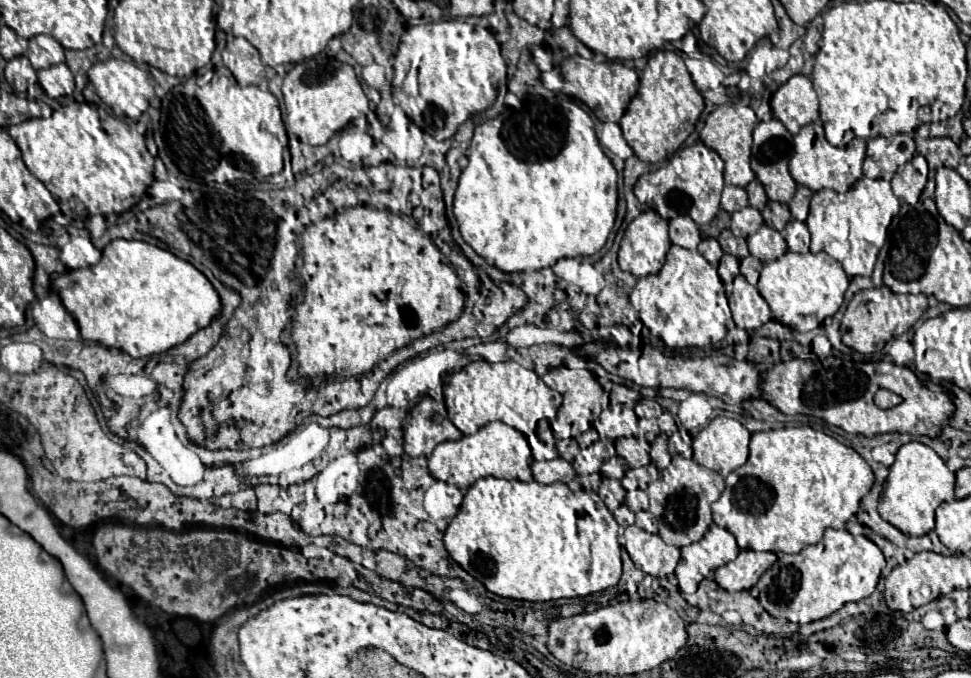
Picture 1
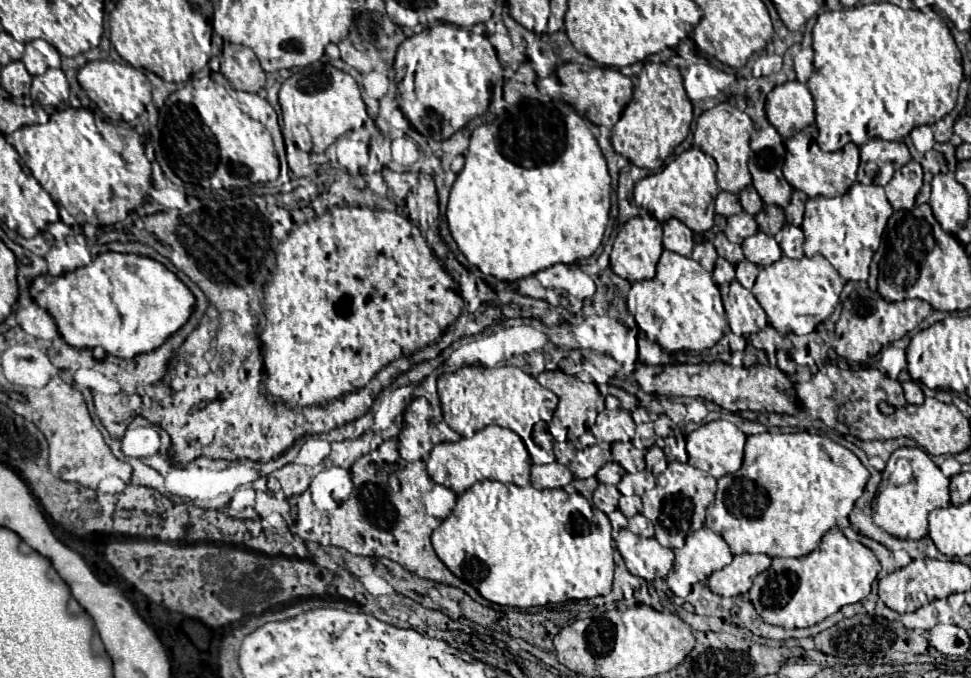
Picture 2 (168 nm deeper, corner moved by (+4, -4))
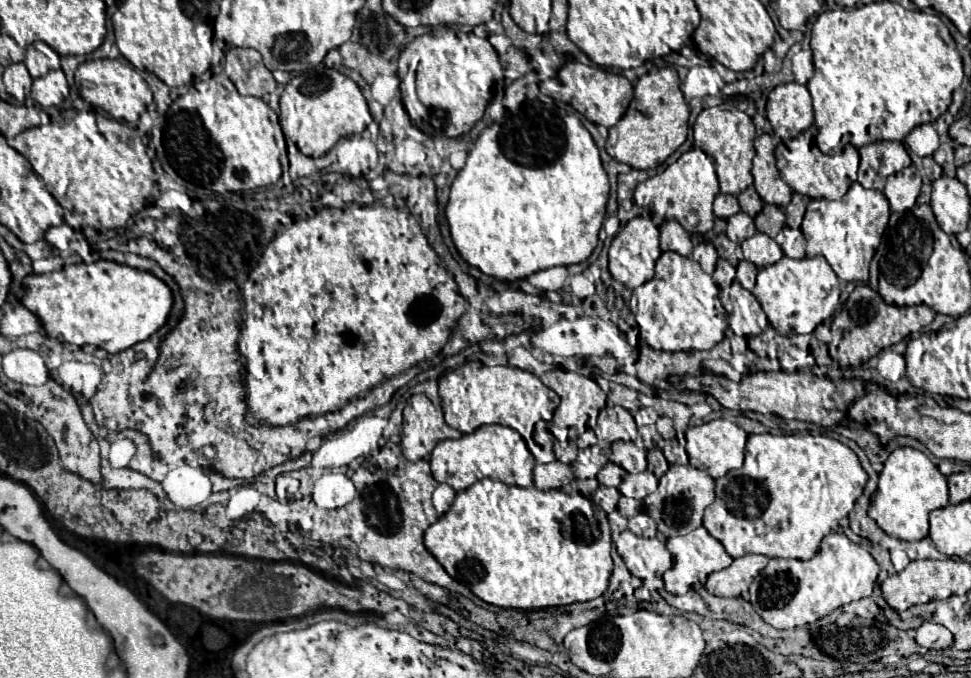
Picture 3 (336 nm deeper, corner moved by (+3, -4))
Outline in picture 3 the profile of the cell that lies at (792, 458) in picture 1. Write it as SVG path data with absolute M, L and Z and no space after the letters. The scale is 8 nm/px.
M822 433L816 436L811 434L751 434L747 438L747 448L745 448L745 459L743 466L739 470L731 470L727 472L723 478L717 478L715 480L715 502L705 510L705 516L703 516L703 526L707 528L707 532L717 538L723 548L727 550L727 554L731 558L739 558L739 556L745 556L745 554L763 554L767 558L797 558L797 560L809 560L815 556L821 540L837 530L840 526L840 521L846 519L849 515L849 512L853 510L853 504L855 500L863 494L863 488L865 488L865 482L867 482L867 472L861 468L859 464L859 458L855 456L855 452L841 444L839 440L833 440L827 434Z

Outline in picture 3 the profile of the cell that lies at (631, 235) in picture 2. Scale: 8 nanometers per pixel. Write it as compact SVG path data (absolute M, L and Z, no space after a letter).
M637 216L637 218L629 220L613 238L611 248L609 248L609 272L617 282L621 282L633 290L653 278L653 266L659 256L661 256L659 228L649 218Z

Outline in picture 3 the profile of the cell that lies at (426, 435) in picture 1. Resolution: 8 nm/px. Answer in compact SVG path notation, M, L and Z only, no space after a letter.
M425 394L411 396L403 408L403 456L411 462L429 460L435 444L447 438L461 438L461 432L445 424L443 412Z

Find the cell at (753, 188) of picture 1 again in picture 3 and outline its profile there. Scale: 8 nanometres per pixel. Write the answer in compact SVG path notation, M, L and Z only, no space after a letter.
M749 186L747 190L743 190L739 196L739 206L743 212L747 212L751 218L755 218L761 210L763 210L763 200L759 198L759 194L755 192L753 186Z

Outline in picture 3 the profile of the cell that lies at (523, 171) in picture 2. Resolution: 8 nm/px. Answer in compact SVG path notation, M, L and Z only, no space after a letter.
M537 100L527 116L505 114L501 122L487 126L479 134L467 164L450 186L445 214L461 258L487 276L513 282L545 268L585 262L597 246L607 196L609 180L587 128L567 106Z

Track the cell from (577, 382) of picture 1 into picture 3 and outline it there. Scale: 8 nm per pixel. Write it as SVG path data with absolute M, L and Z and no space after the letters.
M547 370L541 376L541 382L555 390L561 398L559 408L554 411L553 418L550 422L550 431L557 441L567 440L572 432L573 439L576 440L587 430L587 421L589 428L595 429L599 412L606 406L607 395L599 388L599 384L593 378L581 376L577 372L567 372L567 370Z

